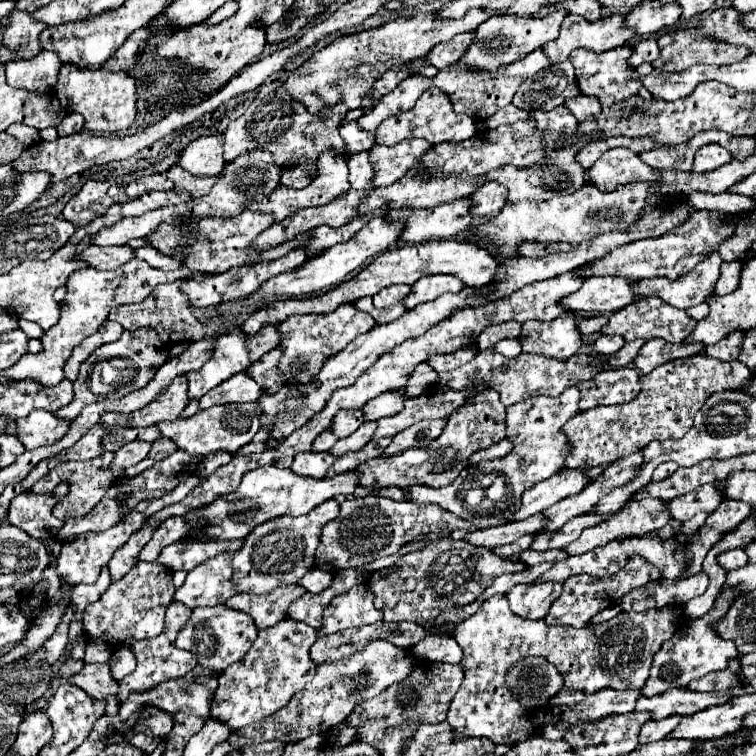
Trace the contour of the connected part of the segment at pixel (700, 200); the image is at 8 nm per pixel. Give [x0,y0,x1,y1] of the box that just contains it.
[687,192,754,213]

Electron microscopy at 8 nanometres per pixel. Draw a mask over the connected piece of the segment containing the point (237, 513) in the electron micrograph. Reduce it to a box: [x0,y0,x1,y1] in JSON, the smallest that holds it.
[186,465,356,541]

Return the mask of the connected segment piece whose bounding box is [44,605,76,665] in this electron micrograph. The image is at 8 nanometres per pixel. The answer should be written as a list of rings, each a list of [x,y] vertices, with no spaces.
[[[68,605],[60,625],[54,631],[54,635],[44,643],[44,647],[46,647],[46,661],[50,665],[54,665],[62,657],[62,653],[66,651],[66,645],[68,645],[68,627],[70,627],[70,621],[74,619],[74,613],[76,613],[74,607]]]

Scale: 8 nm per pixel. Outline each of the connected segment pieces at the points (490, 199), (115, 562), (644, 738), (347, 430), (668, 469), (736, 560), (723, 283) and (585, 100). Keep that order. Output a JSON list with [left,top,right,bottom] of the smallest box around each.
[[472,181,508,217],[108,523,160,581],[640,717,682,743],[332,413,362,439],[652,463,678,481],[716,549,748,571],[714,261,742,295],[566,95,602,121]]

